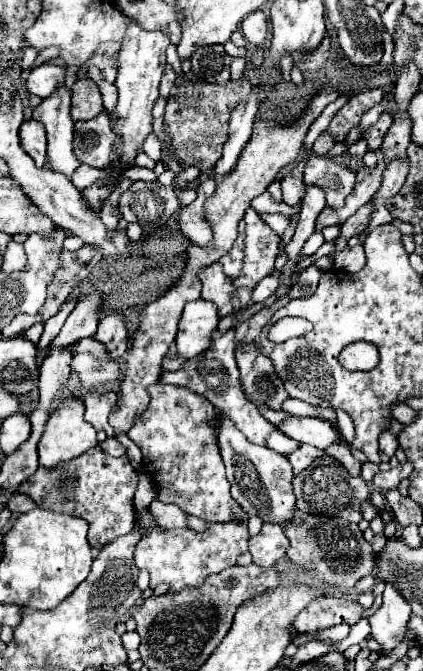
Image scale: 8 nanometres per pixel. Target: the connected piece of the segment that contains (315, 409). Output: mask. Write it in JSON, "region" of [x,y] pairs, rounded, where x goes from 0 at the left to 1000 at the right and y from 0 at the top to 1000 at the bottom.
{"region":[[[676,595],[671,598],[671,613],[686,618],[719,618],[719,621],[761,621],[761,624],[780,624],[785,630],[794,630],[794,615],[790,610],[757,610],[752,604],[733,604],[714,595]]]}

